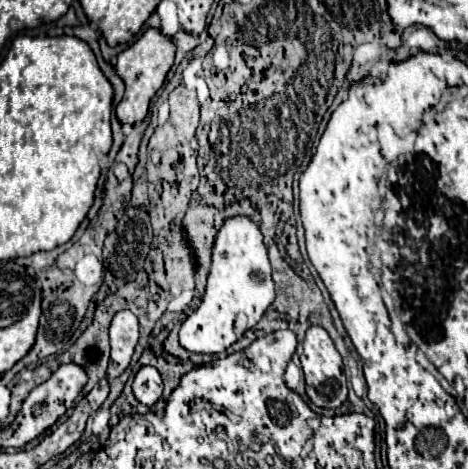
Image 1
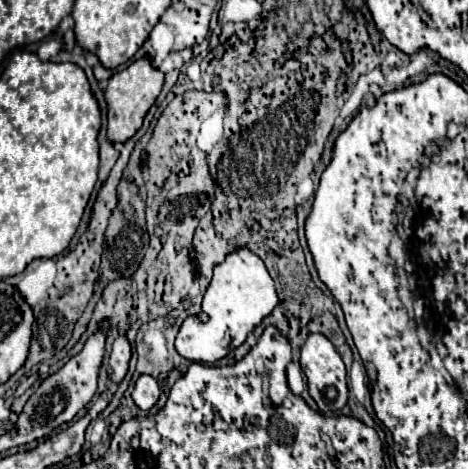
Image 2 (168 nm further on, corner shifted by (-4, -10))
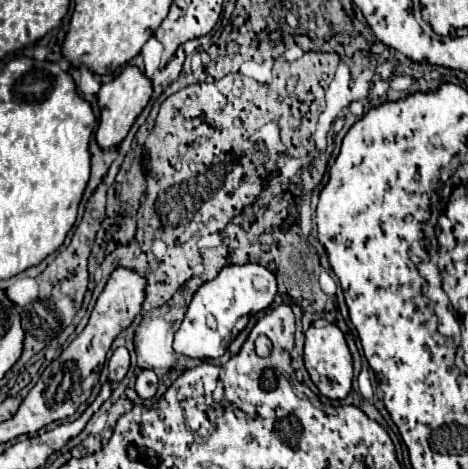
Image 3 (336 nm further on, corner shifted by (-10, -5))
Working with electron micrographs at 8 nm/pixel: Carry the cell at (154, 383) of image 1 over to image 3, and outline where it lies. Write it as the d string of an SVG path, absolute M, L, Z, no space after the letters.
M146 369L146 371L140 371L138 377L136 377L136 393L142 397L142 399L150 399L156 395L156 389L158 389L158 377L154 371Z

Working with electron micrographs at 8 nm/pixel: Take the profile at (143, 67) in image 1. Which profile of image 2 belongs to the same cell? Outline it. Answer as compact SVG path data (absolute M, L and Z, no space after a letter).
M140 58L134 60L130 66L126 66L120 72L114 72L106 90L104 90L104 98L108 104L108 130L106 130L106 138L116 144L116 142L126 142L128 138L132 138L136 134L136 130L142 126L142 120L146 116L146 112L150 110L150 106L154 104L156 96L160 94L164 84L164 74L160 70L156 70L148 58Z

